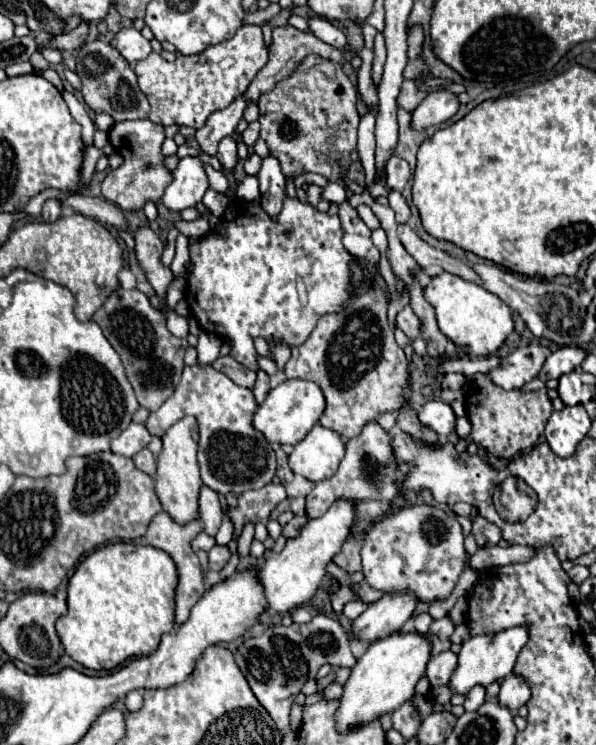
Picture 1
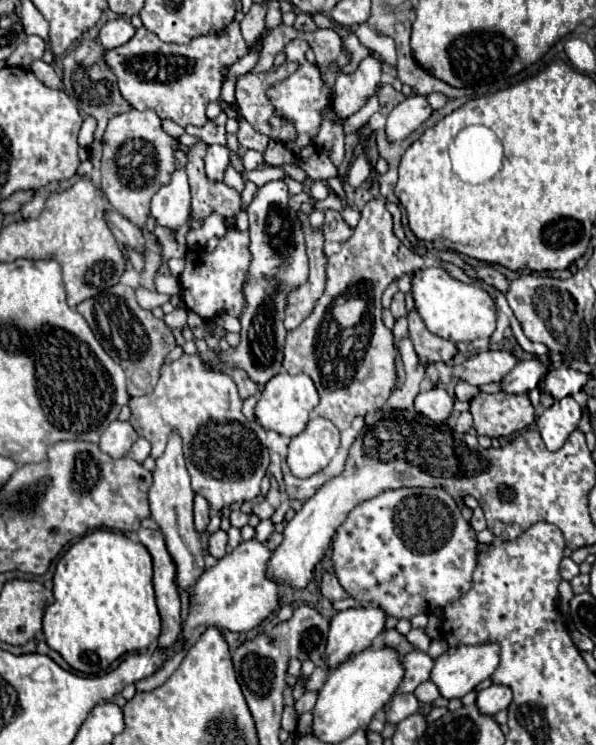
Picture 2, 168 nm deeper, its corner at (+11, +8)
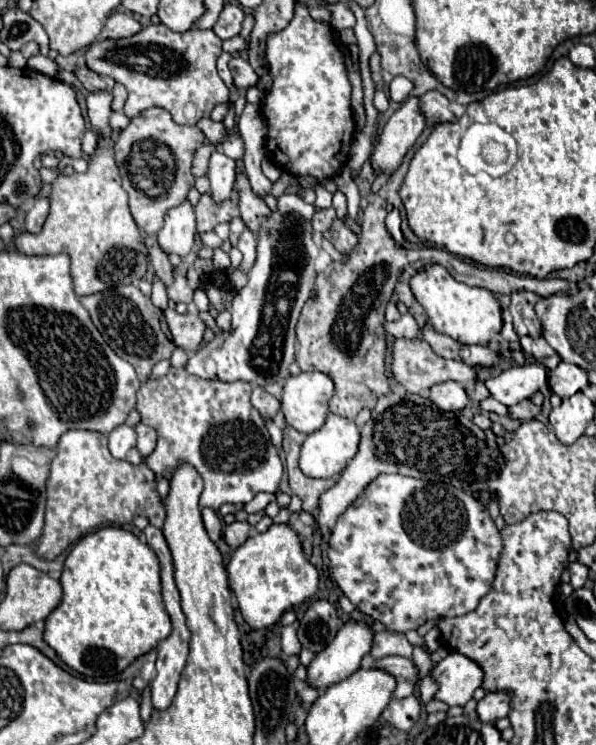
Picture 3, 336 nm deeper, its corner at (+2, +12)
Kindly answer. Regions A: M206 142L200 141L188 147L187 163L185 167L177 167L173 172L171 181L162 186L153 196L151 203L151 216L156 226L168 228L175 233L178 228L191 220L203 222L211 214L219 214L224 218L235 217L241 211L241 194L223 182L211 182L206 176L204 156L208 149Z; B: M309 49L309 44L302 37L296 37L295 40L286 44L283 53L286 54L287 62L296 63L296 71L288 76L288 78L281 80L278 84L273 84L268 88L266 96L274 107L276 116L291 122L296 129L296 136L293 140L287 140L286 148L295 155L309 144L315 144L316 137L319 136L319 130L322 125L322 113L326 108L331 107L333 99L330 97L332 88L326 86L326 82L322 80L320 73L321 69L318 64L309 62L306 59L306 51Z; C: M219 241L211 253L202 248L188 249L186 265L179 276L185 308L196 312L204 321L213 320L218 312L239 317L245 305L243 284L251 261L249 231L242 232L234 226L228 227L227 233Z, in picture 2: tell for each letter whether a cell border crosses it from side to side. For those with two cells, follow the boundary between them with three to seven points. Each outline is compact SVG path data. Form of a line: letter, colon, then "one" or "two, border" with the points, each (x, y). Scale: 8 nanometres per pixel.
A: two, border (185, 167), (190, 194), (189, 218)
B: one
C: one

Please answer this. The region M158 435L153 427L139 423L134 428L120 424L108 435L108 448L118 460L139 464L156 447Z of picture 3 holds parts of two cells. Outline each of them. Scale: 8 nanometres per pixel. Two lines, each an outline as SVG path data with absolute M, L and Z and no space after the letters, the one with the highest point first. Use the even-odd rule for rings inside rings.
M120 424L108 435L108 448L118 460L125 460L131 464L139 464L144 459L136 446L137 432L127 424Z
M142 423L137 424L134 428L135 432L137 432L137 450L141 453L141 457L145 459L156 447L158 439L157 432L153 427L149 427Z

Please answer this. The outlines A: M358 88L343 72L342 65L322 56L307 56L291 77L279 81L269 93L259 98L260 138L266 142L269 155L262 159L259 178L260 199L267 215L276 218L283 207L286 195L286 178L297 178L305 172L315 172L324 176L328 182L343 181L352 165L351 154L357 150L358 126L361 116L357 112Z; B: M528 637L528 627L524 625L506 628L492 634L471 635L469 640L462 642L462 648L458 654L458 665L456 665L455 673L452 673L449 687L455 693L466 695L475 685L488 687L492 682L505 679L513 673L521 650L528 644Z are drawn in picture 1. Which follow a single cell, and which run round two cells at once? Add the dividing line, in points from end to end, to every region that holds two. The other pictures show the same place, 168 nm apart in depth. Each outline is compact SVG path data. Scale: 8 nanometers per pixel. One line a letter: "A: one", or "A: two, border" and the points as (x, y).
A: two, border (269, 153), (278, 161), (280, 169), (286, 177)
B: one

